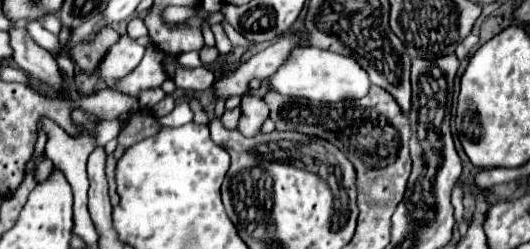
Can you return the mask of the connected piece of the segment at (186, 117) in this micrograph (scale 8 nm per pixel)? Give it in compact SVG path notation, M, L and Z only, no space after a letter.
M180 103L180 105L176 105L176 107L174 107L174 111L172 111L170 115L160 117L158 121L160 121L162 125L166 125L166 127L182 127L182 125L190 123L190 121L192 121L192 117L194 117L194 113L190 111L188 103Z

